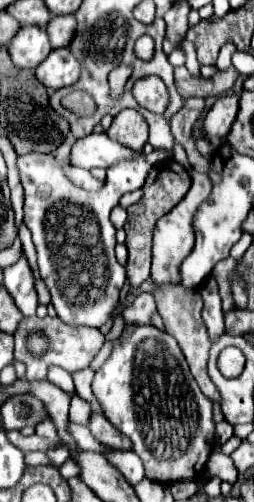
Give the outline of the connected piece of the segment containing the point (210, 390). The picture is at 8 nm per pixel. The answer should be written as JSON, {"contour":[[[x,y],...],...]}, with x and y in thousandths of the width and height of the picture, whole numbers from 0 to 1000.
{"contour":[[[646,564],[646,568],[614,568],[606,580],[598,580],[606,596],[614,596],[614,608],[622,608],[622,624],[638,627],[646,635],[646,651],[654,651],[654,663],[669,663],[709,695],[724,699],[732,707],[732,719],[748,727],[748,739],[772,755],[772,763],[787,767],[795,783],[843,799],[843,803],[866,803],[866,779],[850,775],[850,767],[835,763],[835,755],[819,751],[819,739],[811,739],[811,723],[819,723],[819,695],[827,695],[827,675],[819,675],[819,663],[811,663],[811,651],[795,643],[795,631],[787,631],[787,620],[795,620],[795,596],[787,596],[787,584],[780,580],[748,580],[748,576],[724,576],[717,568],[685,568],[685,564]]]}

